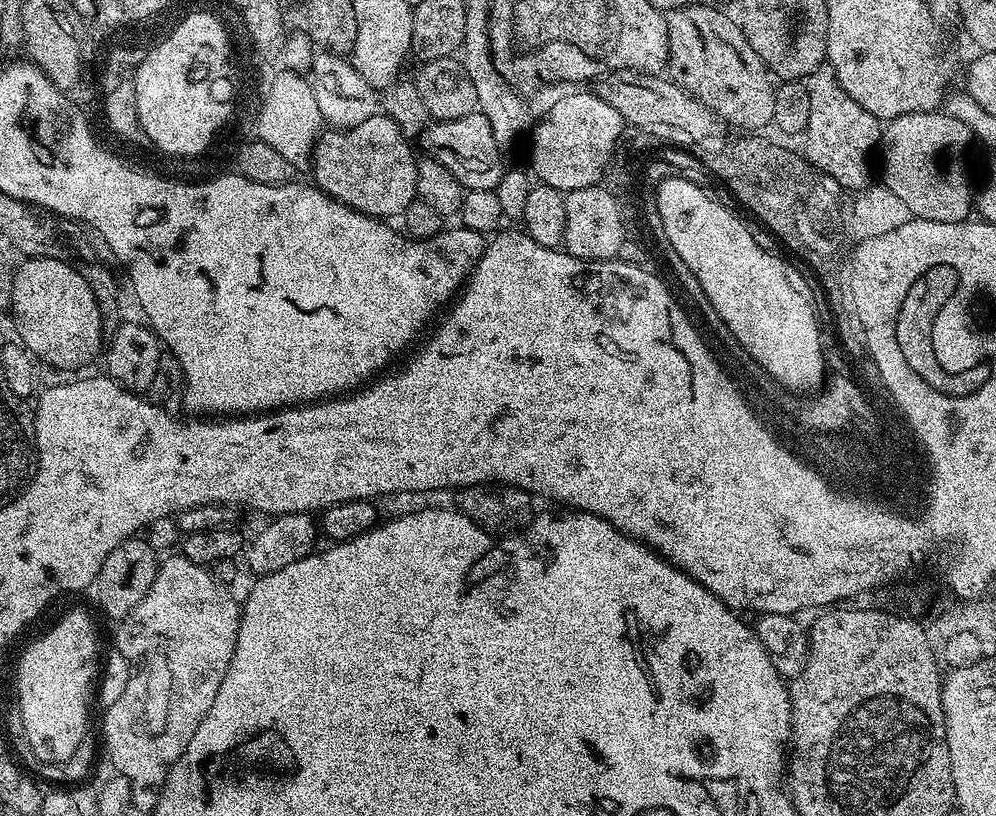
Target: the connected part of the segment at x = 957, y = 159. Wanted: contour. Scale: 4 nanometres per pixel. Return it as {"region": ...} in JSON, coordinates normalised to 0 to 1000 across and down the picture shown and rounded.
{"region":[[[949,135],[915,137],[887,153],[882,196],[888,205],[886,225],[908,249],[913,266],[934,272],[966,272],[978,260],[978,225],[972,217],[968,190],[978,176],[974,154]]]}

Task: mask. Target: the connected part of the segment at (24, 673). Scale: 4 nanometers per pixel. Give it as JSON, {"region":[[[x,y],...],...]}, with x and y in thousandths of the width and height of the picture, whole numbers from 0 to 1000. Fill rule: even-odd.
{"region":[[[84,750],[66,751],[21,801],[20,815],[14,821],[20,836],[20,847],[15,853],[22,870],[25,902],[36,931],[61,939],[90,897],[88,866],[92,863],[92,837],[99,814],[96,765]]]}

